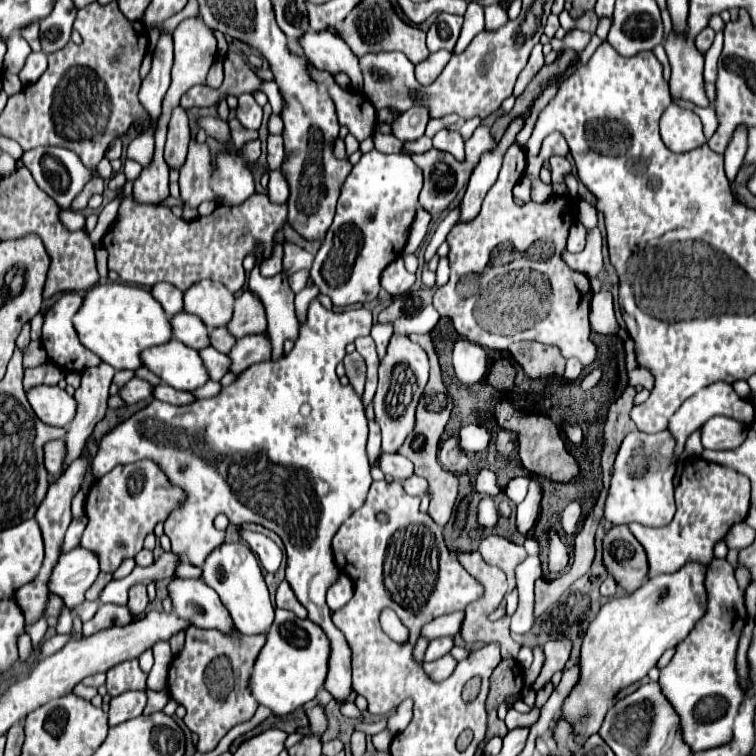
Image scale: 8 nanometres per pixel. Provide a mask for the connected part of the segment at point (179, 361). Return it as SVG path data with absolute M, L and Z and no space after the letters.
M170 339L166 345L156 345L142 351L142 367L150 369L164 383L180 391L194 391L208 381L208 373L196 349Z

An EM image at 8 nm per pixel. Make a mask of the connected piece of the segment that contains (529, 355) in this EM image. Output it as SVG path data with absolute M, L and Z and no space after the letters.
M520 341L510 345L508 351L530 379L560 377L564 373L566 359L562 359L560 351L552 345L542 345L538 341Z

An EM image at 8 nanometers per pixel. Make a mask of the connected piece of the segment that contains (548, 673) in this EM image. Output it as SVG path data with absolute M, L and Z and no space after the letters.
M554 639L554 641L548 641L544 645L544 653L546 653L546 663L542 667L542 673L538 675L536 683L532 685L534 691L542 689L546 685L546 681L550 681L550 677L564 669L568 657L570 657L570 651L572 651L572 641L570 639Z

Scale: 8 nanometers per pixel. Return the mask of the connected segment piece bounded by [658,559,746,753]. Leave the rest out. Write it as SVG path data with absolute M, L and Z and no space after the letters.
M714 559L710 563L706 589L710 599L706 615L698 621L690 635L676 645L676 655L664 669L660 669L658 677L662 693L666 693L666 699L670 699L670 705L674 705L674 711L680 717L682 739L690 745L692 753L724 745L732 739L732 719L744 699L744 691L738 685L734 669L742 619L746 623L744 591L738 589L734 569L726 559Z

